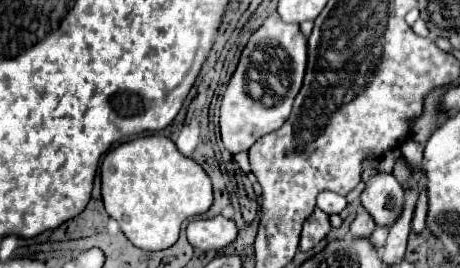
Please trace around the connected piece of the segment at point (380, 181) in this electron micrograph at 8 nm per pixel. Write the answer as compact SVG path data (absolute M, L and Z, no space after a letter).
M377 173L367 181L361 205L379 227L391 227L403 211L405 191L391 173Z

